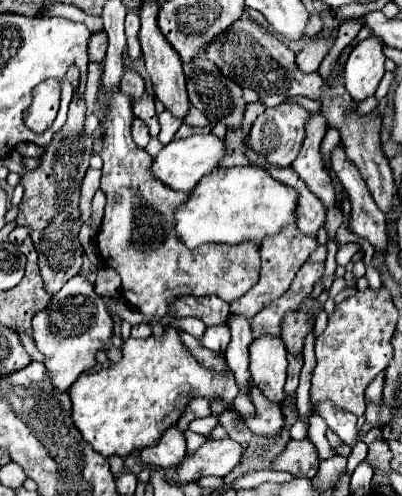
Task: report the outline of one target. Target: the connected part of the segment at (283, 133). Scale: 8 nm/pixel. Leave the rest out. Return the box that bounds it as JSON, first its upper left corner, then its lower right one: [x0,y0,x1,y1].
[250,103,310,167]

